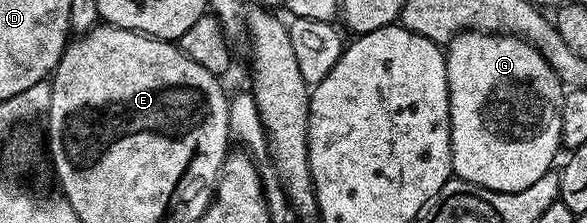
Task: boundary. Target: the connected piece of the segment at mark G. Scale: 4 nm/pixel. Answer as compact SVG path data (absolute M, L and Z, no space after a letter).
M468 31L459 33L446 46L447 78L449 79L449 119L451 120L451 168L454 176L460 181L468 181L474 185L480 185L493 191L502 193L516 193L532 183L537 183L541 175L552 172L555 161L555 152L561 149L561 107L565 86L559 80L559 76L553 71L553 67L546 59L535 50L529 42L521 37L508 37L497 33L476 33Z

